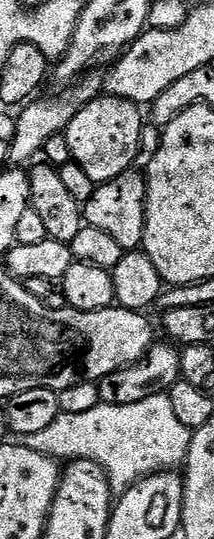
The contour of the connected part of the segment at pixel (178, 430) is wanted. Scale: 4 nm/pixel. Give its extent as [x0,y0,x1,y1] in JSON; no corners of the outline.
[25,394,192,494]

